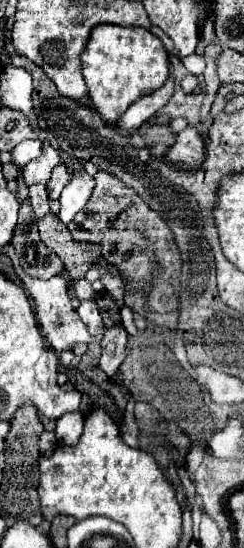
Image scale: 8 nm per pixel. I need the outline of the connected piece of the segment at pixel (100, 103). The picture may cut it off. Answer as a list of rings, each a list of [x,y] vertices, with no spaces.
[[[96,25],[80,59],[84,63],[88,97],[108,125],[116,123],[134,101],[162,87],[170,73],[170,61],[162,41],[144,27]]]

